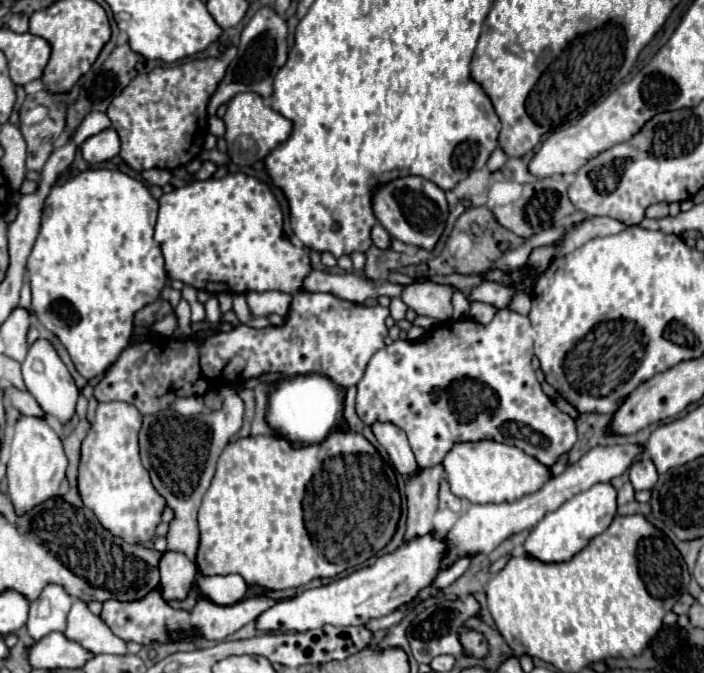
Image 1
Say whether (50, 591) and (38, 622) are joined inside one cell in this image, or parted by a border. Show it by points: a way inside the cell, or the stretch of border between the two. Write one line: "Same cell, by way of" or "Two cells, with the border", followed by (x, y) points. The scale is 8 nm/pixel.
Same cell, by way of (55, 617), (40, 622)

